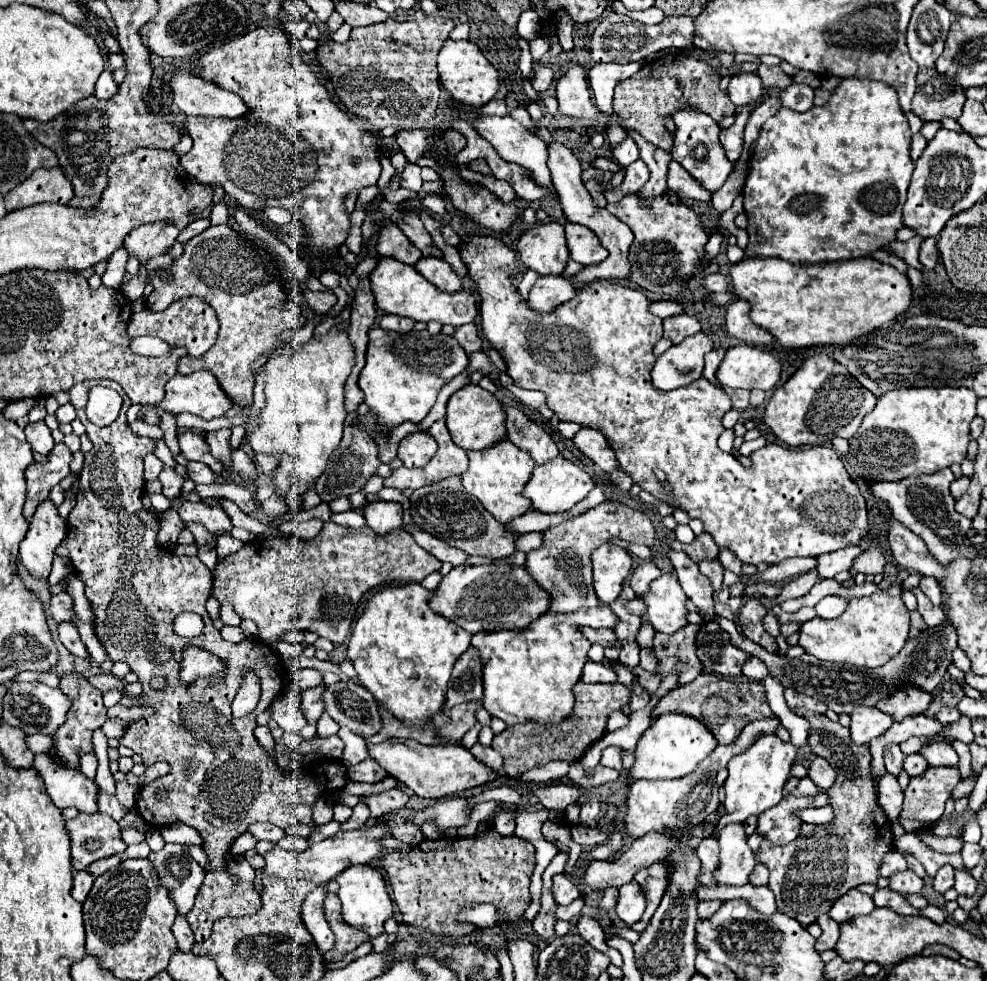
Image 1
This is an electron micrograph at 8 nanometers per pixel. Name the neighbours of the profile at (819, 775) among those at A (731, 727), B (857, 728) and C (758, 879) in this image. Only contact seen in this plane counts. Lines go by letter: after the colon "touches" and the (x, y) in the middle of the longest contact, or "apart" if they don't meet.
A: apart
B: apart
C: apart

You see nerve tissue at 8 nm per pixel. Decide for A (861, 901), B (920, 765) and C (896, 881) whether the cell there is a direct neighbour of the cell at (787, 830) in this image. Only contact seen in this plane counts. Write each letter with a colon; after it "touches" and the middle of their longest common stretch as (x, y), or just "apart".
A: apart
B: apart
C: apart

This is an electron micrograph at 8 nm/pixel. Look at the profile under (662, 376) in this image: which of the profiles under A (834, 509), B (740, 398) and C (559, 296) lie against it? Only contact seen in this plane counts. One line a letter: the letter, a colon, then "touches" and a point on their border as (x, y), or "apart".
A: touches (672, 389)
B: apart
C: apart

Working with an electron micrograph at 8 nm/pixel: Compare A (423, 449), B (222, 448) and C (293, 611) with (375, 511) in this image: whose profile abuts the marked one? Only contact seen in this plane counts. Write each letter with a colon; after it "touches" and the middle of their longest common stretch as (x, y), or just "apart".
A: apart
B: apart
C: touches (377, 534)

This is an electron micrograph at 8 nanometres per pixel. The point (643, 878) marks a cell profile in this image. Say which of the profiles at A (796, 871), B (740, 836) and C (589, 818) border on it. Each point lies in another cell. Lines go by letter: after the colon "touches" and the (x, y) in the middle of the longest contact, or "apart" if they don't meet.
A: apart
B: apart
C: apart

